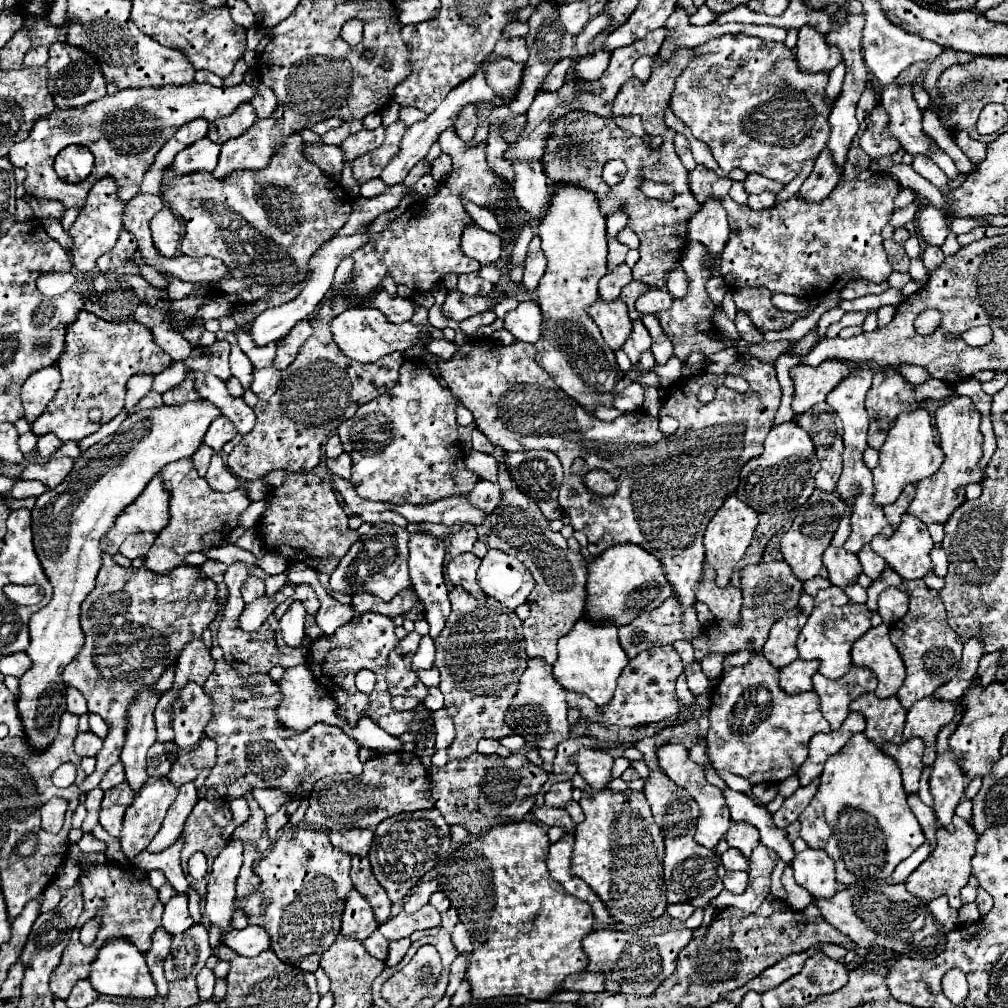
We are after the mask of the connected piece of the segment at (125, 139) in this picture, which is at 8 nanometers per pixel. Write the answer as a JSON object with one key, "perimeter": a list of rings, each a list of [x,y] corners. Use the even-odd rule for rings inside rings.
{"perimeter":[[[192,82],[188,86],[160,86],[160,88],[126,88],[114,96],[104,96],[82,108],[54,110],[52,116],[42,118],[30,130],[30,136],[12,146],[8,160],[28,172],[24,182],[26,194],[46,200],[58,200],[64,208],[84,208],[88,190],[100,178],[114,178],[122,202],[134,198],[140,190],[144,172],[152,166],[158,150],[172,138],[172,134],[194,118],[214,122],[220,116],[230,116],[242,102],[250,102],[256,86],[238,84],[234,88],[214,88],[210,84]],[[70,144],[82,144],[94,154],[92,174],[78,184],[68,184],[54,172],[54,158]]]}

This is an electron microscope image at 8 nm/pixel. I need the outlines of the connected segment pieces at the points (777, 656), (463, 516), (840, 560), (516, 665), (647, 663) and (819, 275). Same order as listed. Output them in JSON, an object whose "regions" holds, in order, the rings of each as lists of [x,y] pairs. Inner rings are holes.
{"regions":[[[[804,594],[798,606],[792,608],[788,614],[784,614],[784,618],[780,618],[772,626],[770,636],[762,646],[762,654],[768,658],[770,664],[774,664],[776,668],[784,668],[798,658],[796,638],[802,626],[806,624],[806,618],[810,616],[812,608],[814,608],[814,598]]],[[[452,496],[452,498],[444,498],[432,504],[420,504],[420,506],[412,506],[412,504],[404,504],[404,506],[394,506],[388,504],[394,512],[402,514],[408,522],[434,522],[434,524],[484,524],[486,520],[486,512],[472,506],[468,502],[468,498],[464,496]]],[[[846,504],[846,512],[840,518],[840,526],[830,542],[830,546],[824,552],[824,566],[830,574],[830,582],[838,588],[846,588],[850,584],[856,584],[858,576],[862,574],[862,566],[856,554],[846,552],[842,546],[846,538],[850,536],[850,504]]],[[[454,586],[450,590],[452,614],[436,644],[434,666],[440,670],[440,690],[446,698],[446,714],[454,720],[456,740],[448,748],[450,760],[468,758],[482,738],[504,738],[512,730],[504,724],[504,714],[518,690],[518,678],[526,670],[522,622],[494,598],[472,598]]],[[[656,646],[654,650],[644,650],[636,658],[628,662],[624,672],[618,678],[616,692],[612,702],[604,712],[596,712],[592,702],[584,696],[574,696],[566,692],[568,706],[580,706],[582,718],[596,720],[604,726],[644,726],[652,722],[660,722],[666,718],[674,718],[678,714],[678,696],[676,696],[676,680],[682,674],[684,664],[674,650],[674,646]]],[[[874,174],[866,182],[840,180],[822,202],[814,204],[790,196],[786,202],[760,212],[724,196],[722,206],[728,212],[730,240],[718,262],[726,286],[764,286],[770,292],[818,298],[832,288],[844,270],[856,268],[856,278],[872,282],[888,280],[892,268],[882,248],[880,230],[888,224],[894,210],[892,202],[900,190],[902,186],[888,174]]]]}

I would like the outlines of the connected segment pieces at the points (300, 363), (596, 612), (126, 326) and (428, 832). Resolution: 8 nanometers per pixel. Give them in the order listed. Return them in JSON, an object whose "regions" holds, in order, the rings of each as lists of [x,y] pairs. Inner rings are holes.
{"regions":[[[[348,290],[328,296],[314,314],[310,322],[314,324],[312,336],[302,344],[296,360],[282,372],[282,384],[276,394],[268,400],[258,400],[254,406],[256,426],[242,438],[242,442],[230,452],[226,466],[230,472],[242,480],[260,480],[272,470],[286,472],[310,472],[318,466],[322,458],[322,446],[328,436],[354,412],[370,402],[372,398],[382,396],[392,390],[398,378],[402,360],[380,358],[374,364],[352,362],[332,340],[330,320],[346,308],[352,308],[362,302],[352,302]],[[322,316],[328,316],[324,322]]],[[[632,544],[610,548],[588,564],[584,618],[596,624],[610,622],[614,626],[626,626],[642,612],[658,608],[664,600],[670,598],[670,594],[672,588],[664,576],[658,558],[654,558],[650,552],[642,548],[632,548]]],[[[86,310],[80,312],[78,320],[68,326],[66,352],[62,354],[58,368],[62,374],[62,384],[56,396],[48,402],[42,416],[32,424],[36,436],[48,432],[56,434],[62,442],[80,442],[84,436],[96,432],[102,424],[110,422],[124,410],[126,382],[138,372],[160,374],[172,364],[172,358],[154,342],[152,332],[134,322],[106,322]],[[92,408],[102,410],[100,422],[92,422],[88,412]]],[[[418,810],[404,812],[400,816],[386,818],[374,832],[372,848],[368,860],[372,864],[372,874],[386,890],[390,902],[400,902],[416,882],[432,870],[442,858],[448,858],[450,848],[450,826],[438,810]]]]}

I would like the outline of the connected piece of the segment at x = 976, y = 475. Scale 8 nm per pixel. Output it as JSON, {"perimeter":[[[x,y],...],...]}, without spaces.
{"perimeter":[[[952,396],[936,410],[936,430],[940,448],[944,452],[944,462],[940,470],[916,484],[916,496],[908,508],[908,514],[920,518],[924,524],[946,524],[950,514],[966,500],[964,488],[972,482],[982,482],[984,470],[978,466],[982,458],[982,432],[980,432],[980,412],[974,408],[972,400],[966,396]]]}

